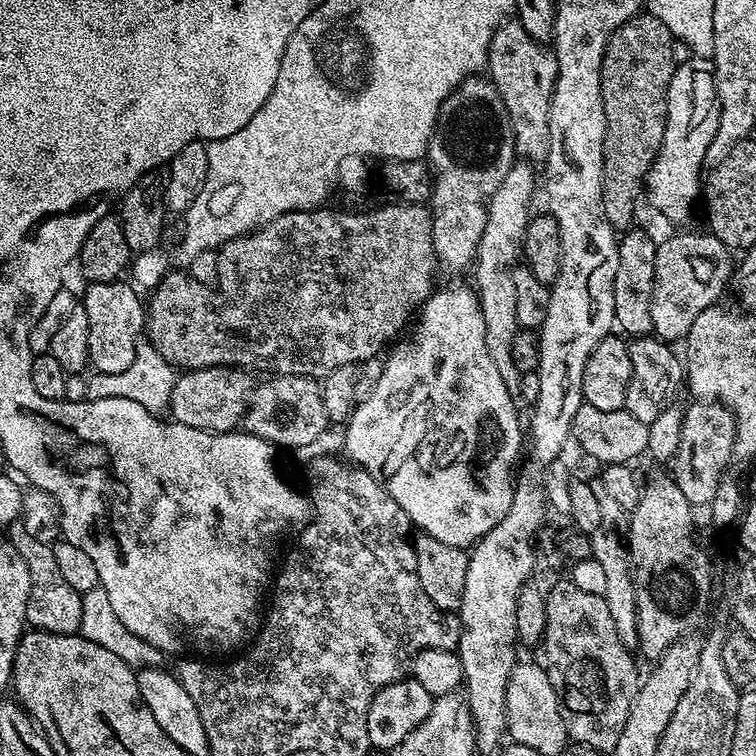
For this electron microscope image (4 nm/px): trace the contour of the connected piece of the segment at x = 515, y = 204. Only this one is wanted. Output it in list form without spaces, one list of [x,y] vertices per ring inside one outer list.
[[[517,161],[492,195],[488,203],[486,230],[478,242],[474,261],[474,291],[480,302],[482,322],[486,322],[486,350],[494,361],[498,374],[502,374],[502,382],[506,382],[506,390],[510,390],[513,398],[519,397],[522,386],[521,373],[518,366],[514,366],[514,358],[510,354],[514,334],[521,331],[517,317],[514,272],[522,260],[525,230],[532,217],[530,206],[534,196],[534,174],[531,168],[533,167],[527,161]]]

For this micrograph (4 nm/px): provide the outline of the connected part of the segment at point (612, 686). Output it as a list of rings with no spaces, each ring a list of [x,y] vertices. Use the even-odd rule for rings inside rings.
[[[570,578],[560,580],[544,597],[546,630],[542,641],[543,663],[560,699],[560,713],[566,722],[569,741],[594,746],[602,754],[611,754],[618,746],[618,734],[630,718],[630,706],[642,683],[636,673],[633,653],[618,638],[610,606],[603,596],[589,594],[574,586]]]

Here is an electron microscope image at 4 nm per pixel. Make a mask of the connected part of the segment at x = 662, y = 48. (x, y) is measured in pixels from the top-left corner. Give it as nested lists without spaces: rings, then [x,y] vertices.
[[[651,14],[633,16],[608,40],[602,58],[602,106],[606,114],[606,134],[604,135],[604,185],[602,186],[602,210],[617,230],[633,227],[637,205],[641,203],[646,188],[648,172],[656,161],[658,150],[666,130],[666,110],[668,109],[668,87],[676,69],[672,44],[674,37],[658,18]]]

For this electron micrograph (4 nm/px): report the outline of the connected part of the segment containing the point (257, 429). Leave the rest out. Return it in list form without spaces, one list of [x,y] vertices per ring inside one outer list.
[[[273,375],[265,380],[268,380],[265,384],[255,385],[243,427],[277,449],[304,448],[314,443],[323,434],[324,427],[330,424],[321,385],[310,376]]]

